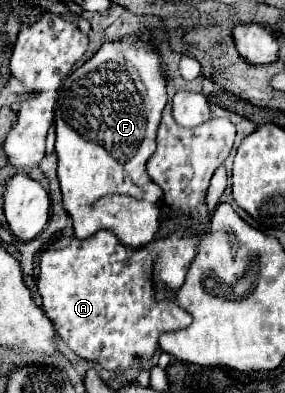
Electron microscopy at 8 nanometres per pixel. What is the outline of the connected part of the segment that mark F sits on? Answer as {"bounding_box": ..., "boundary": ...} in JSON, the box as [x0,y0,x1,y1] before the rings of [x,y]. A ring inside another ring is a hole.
{"bounding_box":[55,32,167,248],"boundary":[[[145,32],[141,36],[137,36],[137,40],[127,42],[127,40],[115,40],[115,42],[107,42],[101,46],[101,50],[87,60],[83,66],[75,68],[61,86],[59,98],[57,98],[57,108],[55,108],[55,126],[57,126],[57,142],[55,142],[55,152],[57,152],[57,178],[61,184],[61,192],[63,192],[63,208],[69,212],[71,220],[73,220],[73,228],[75,228],[75,236],[77,238],[89,238],[93,236],[97,230],[113,230],[117,234],[117,238],[121,240],[121,244],[133,246],[133,248],[141,248],[145,244],[149,244],[149,240],[153,240],[157,228],[159,228],[159,198],[163,196],[161,188],[157,184],[153,184],[153,180],[149,178],[145,164],[151,158],[151,154],[155,152],[155,136],[157,136],[157,126],[161,122],[161,112],[167,104],[167,80],[161,72],[161,56],[155,52],[155,48],[151,46],[151,34]]]}

